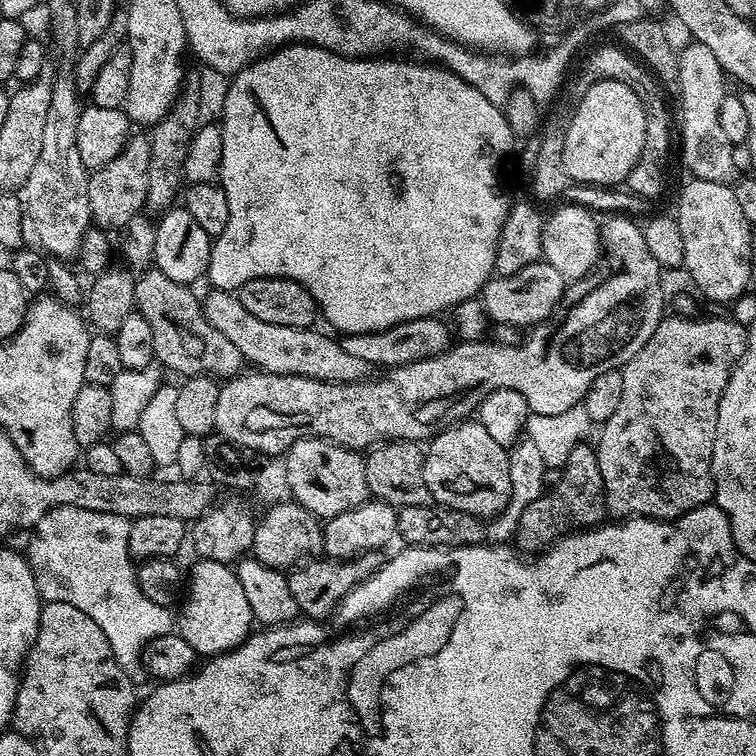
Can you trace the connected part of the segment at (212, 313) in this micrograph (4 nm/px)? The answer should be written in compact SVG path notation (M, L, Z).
M208 290L202 296L204 318L218 334L226 334L229 342L234 342L244 355L249 365L262 372L273 372L283 376L301 376L314 378L331 384L345 384L365 379L369 375L370 365L362 362L362 358L354 358L342 350L339 339L331 340L328 336L316 332L312 328L291 328L290 326L270 326L270 322L262 322L254 318L240 305L239 295Z

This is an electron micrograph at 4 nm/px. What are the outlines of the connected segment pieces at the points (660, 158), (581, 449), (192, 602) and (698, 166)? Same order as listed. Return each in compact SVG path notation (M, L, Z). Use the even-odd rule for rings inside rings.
M608 44L605 48L594 49L585 58L584 65L577 70L576 80L580 84L585 83L584 85L597 80L617 80L630 86L630 90L634 90L634 94L638 94L638 98L644 103L644 113L648 115L646 118L646 142L642 146L642 154L634 166L634 170L630 170L626 188L634 195L640 195L652 202L656 200L655 196L663 190L664 179L668 176L668 112L664 109L663 98L656 93L657 85L654 83L653 77L646 71L643 63L625 51L623 47L613 44Z
M591 443L576 444L557 476L560 477L556 480L556 489L553 492L545 491L530 506L526 506L518 518L514 544L521 553L539 554L570 532L605 523L602 470L598 470L596 450Z
M197 559L192 573L187 573L188 597L180 608L180 616L175 617L175 631L191 646L193 653L211 658L236 647L249 635L250 628L243 624L246 612L242 604L240 583L235 571L229 565L213 560Z
M688 42L684 49L682 47L679 49L676 65L680 71L676 84L678 89L680 88L680 152L684 155L684 164L692 171L691 175L695 179L732 184L738 176L736 156L732 153L735 152L734 146L726 138L722 126L718 126L718 110L726 94L726 88L724 88L726 74L718 66L718 58L714 58L712 51L695 42Z

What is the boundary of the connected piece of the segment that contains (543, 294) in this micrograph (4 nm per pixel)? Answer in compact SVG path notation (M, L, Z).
M537 262L522 266L518 274L496 276L488 281L482 289L482 303L492 324L510 323L521 330L531 329L542 321L549 319L563 301L566 281L554 266Z

